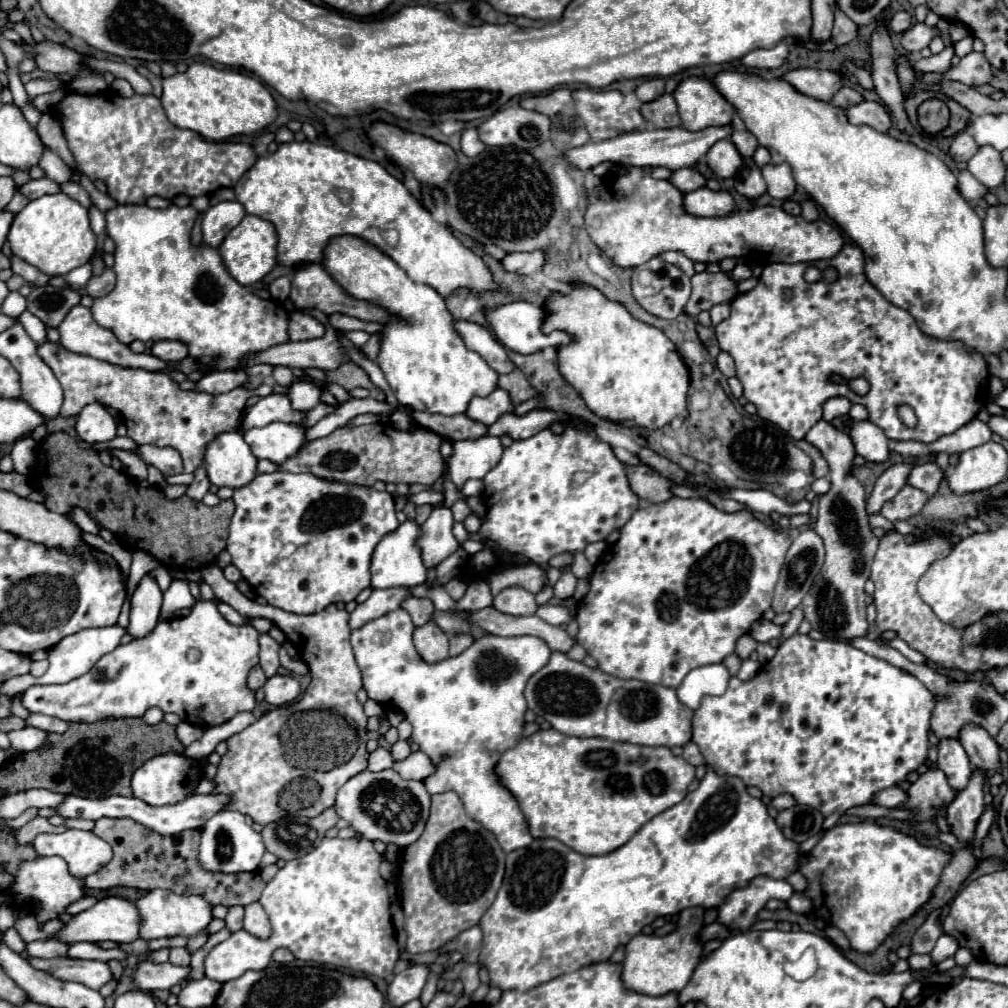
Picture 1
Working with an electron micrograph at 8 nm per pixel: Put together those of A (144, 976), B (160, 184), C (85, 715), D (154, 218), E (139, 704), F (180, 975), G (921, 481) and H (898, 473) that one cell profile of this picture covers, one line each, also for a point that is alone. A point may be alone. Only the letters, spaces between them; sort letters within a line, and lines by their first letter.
A F
B
C E
D
G
H

